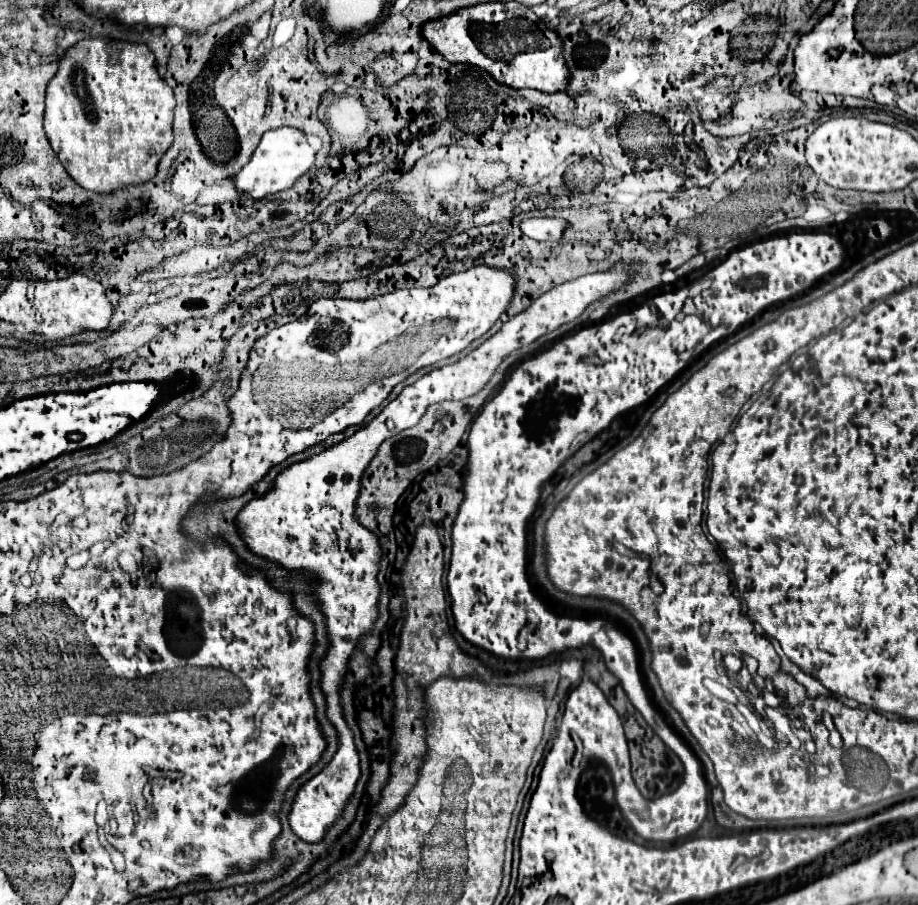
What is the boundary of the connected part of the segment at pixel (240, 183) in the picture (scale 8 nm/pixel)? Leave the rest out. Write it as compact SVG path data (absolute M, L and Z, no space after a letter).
M289 126L267 130L249 164L239 174L235 174L233 180L241 194L247 194L259 200L291 188L305 172L309 172L315 166L315 156L317 156L317 150L307 142L307 136L303 130L289 128Z

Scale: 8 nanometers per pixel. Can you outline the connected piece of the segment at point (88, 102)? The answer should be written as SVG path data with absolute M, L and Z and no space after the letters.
M91 38L75 44L65 54L55 78L49 82L45 134L61 164L81 188L111 194L125 186L145 184L157 174L161 156L173 144L173 108L173 90L159 78L155 56L145 44L117 42L117 50L113 50L111 40Z

